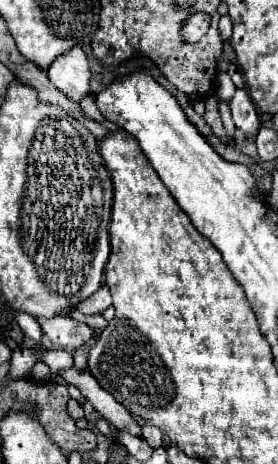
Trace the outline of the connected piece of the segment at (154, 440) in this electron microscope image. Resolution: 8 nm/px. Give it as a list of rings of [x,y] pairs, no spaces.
[[[136,418],[136,420],[138,420],[138,424],[142,426],[142,430],[144,430],[144,438],[146,438],[146,442],[148,442],[152,448],[164,446],[164,438],[160,436],[160,432],[158,432],[154,426],[144,424],[144,420],[140,420],[140,418]]]

